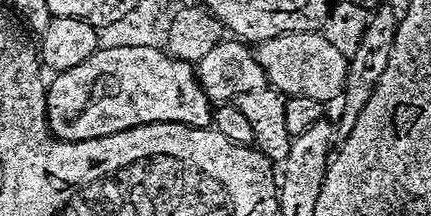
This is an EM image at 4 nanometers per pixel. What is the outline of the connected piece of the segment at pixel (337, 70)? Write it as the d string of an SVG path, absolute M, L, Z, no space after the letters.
M293 32L273 36L254 47L255 59L261 64L268 83L288 96L309 96L330 104L343 92L347 75L347 59L326 39L323 32Z

